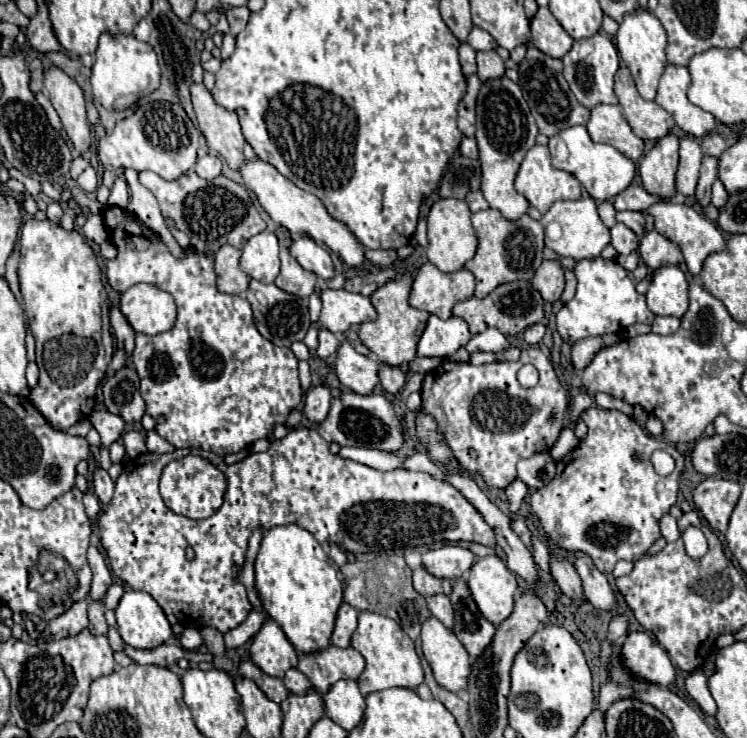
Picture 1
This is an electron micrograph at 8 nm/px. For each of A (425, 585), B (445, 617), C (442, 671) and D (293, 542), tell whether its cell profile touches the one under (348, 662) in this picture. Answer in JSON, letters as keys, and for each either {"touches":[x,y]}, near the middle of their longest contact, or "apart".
{"A":"apart","B":"apart","C":"apart","D":{"touches":[315,651]}}

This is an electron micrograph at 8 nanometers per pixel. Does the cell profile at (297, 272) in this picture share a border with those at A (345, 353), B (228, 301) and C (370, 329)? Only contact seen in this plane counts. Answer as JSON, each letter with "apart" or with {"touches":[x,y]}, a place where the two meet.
{"A":"apart","B":"apart","C":"apart"}

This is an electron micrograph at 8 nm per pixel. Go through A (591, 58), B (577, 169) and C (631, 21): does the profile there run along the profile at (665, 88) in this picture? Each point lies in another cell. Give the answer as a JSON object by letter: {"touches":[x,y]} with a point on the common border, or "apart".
{"A":"apart","B":"apart","C":{"touches":[659,80]}}

